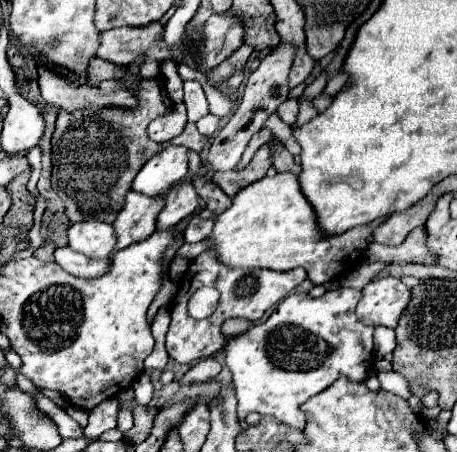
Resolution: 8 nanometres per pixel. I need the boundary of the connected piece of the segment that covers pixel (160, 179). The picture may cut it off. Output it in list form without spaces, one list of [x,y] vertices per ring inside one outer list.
[[[186,146],[164,148],[142,166],[132,188],[146,196],[168,192],[188,174],[188,154],[190,150]]]

